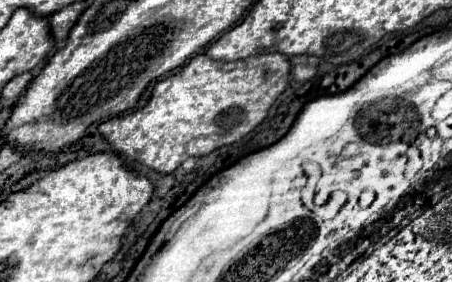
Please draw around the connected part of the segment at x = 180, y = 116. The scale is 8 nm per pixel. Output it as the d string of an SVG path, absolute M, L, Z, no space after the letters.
M198 53L180 73L154 85L146 107L114 117L98 129L118 153L160 173L172 173L188 157L208 155L256 129L286 89L290 71L290 59L282 53L262 53L242 61L214 61Z

